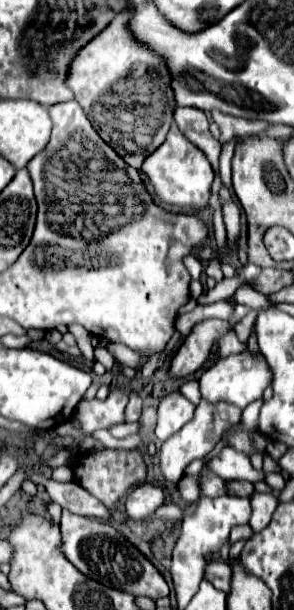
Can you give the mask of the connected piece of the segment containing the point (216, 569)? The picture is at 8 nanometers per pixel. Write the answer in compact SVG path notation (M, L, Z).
M207 562L205 566L205 580L209 580L215 588L223 590L223 592L229 592L229 586L231 586L231 568L229 564L225 562Z

